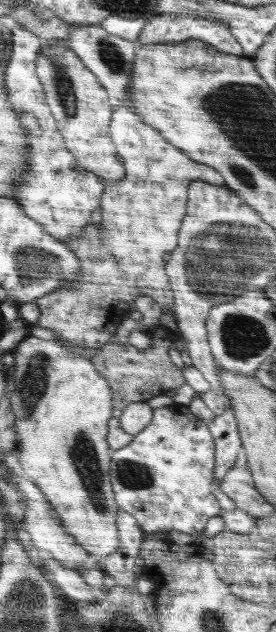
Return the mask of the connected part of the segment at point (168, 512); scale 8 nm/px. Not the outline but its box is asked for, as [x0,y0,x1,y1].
[109,403,221,535]

